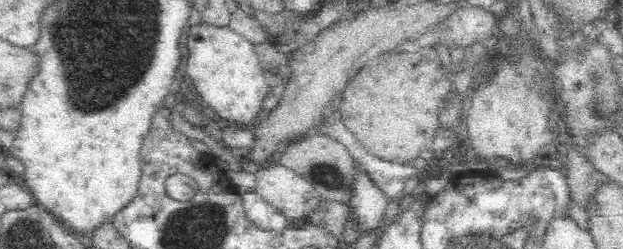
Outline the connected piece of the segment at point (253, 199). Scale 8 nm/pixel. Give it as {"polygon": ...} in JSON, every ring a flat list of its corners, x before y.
{"polygon":[[255,191,241,192,240,198,243,201,246,215,256,227,275,232,281,232,288,227,289,221,280,213,280,210]]}

